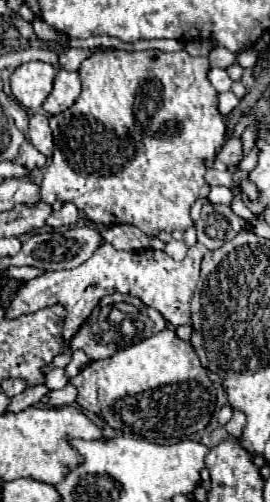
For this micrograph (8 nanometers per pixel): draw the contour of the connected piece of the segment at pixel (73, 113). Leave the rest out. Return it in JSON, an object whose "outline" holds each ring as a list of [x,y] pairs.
{"outline":[[[99,46],[95,54],[91,54],[89,58],[85,58],[81,62],[79,78],[81,78],[83,88],[81,88],[77,102],[71,108],[67,108],[65,112],[49,116],[55,150],[51,156],[51,164],[45,168],[45,176],[41,182],[43,202],[49,206],[53,206],[55,202],[73,202],[95,224],[105,224],[105,226],[133,224],[133,226],[141,228],[147,236],[157,236],[159,232],[173,232],[173,230],[185,232],[187,228],[195,226],[189,216],[189,208],[197,200],[199,188],[205,184],[205,170],[207,170],[205,160],[213,160],[217,150],[225,142],[225,124],[217,110],[217,90],[211,86],[207,72],[209,72],[209,60],[189,56],[185,50],[181,50],[181,52],[161,52],[161,50],[127,52],[127,50],[111,50],[111,48]]]}

